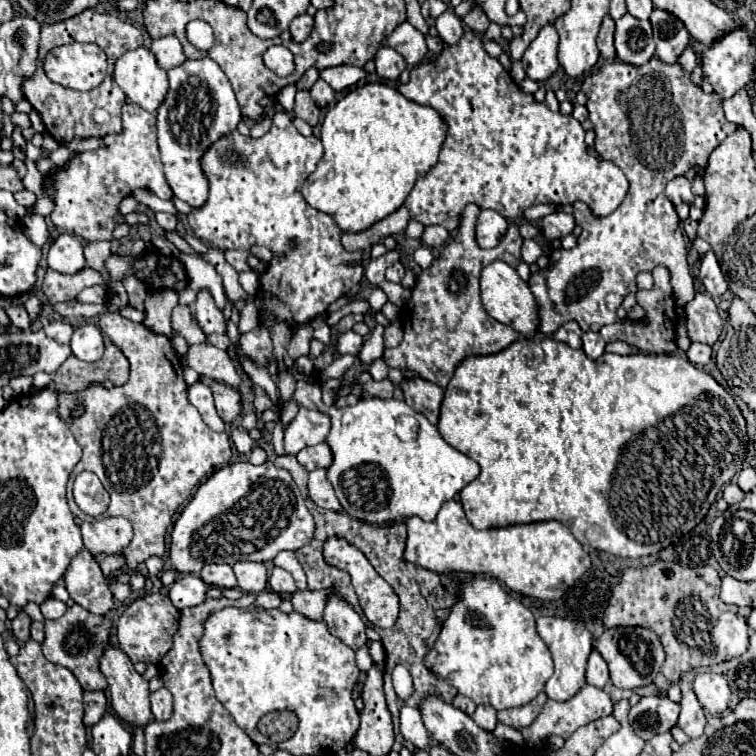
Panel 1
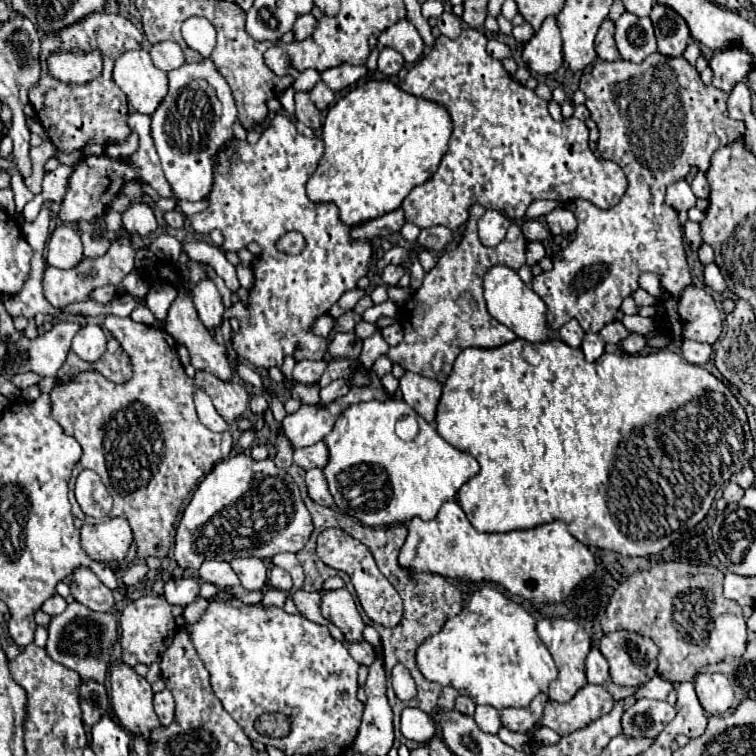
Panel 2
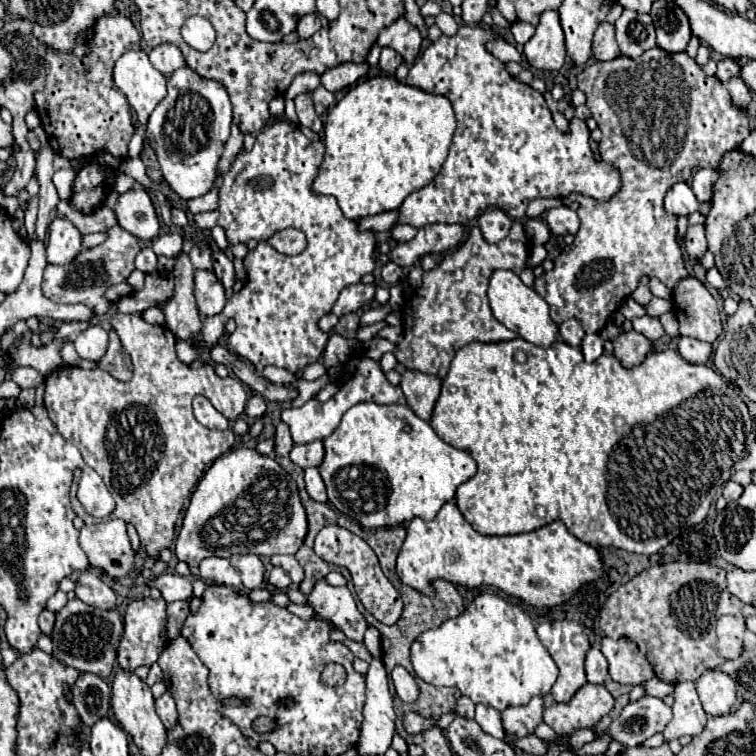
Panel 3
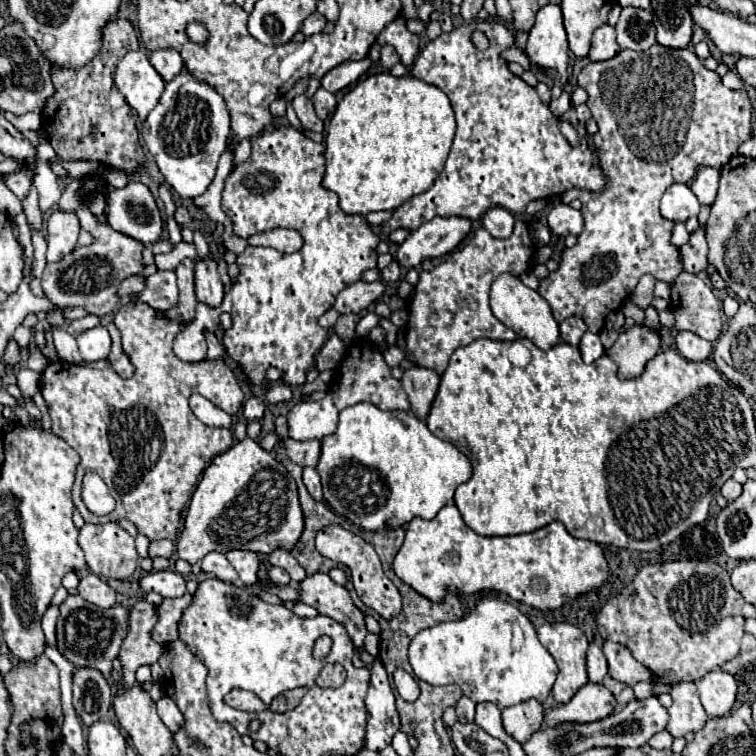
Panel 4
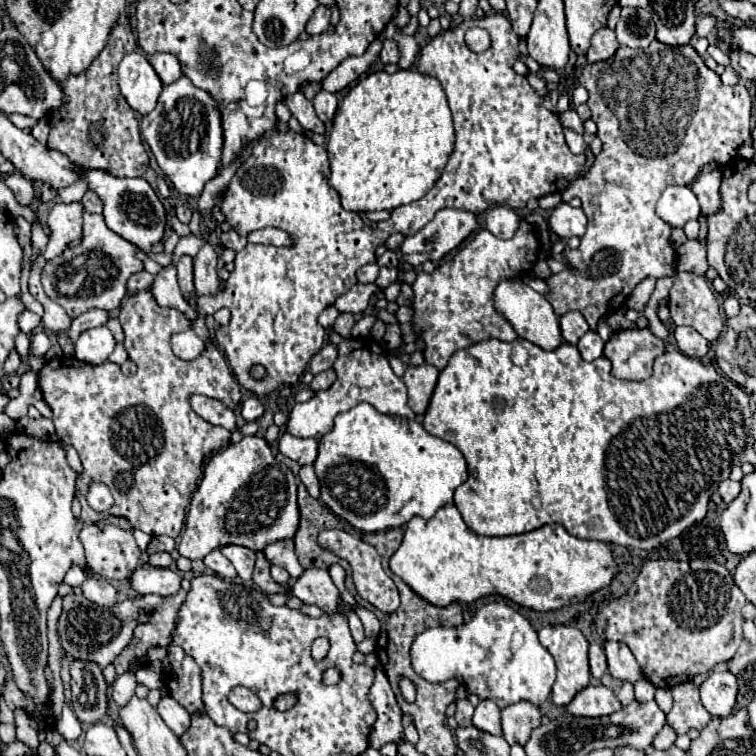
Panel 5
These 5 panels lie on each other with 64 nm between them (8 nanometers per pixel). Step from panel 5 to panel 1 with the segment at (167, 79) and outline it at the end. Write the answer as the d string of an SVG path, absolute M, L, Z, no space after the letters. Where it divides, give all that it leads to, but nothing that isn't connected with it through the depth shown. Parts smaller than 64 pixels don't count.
M166 36L166 38L154 40L152 46L150 46L150 50L156 56L158 66L164 68L164 70L176 68L176 66L180 66L186 60L182 44L174 36Z

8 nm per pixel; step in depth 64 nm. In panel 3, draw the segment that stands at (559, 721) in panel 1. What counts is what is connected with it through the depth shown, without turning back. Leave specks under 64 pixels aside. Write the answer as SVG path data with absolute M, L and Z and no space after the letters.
M584 684L570 702L566 704L554 704L550 708L544 710L544 722L556 732L556 734L570 734L578 728L582 728L580 720L586 720L586 728L588 726L596 726L600 722L600 718L604 718L610 710L614 708L614 698L612 694L602 686L602 684Z

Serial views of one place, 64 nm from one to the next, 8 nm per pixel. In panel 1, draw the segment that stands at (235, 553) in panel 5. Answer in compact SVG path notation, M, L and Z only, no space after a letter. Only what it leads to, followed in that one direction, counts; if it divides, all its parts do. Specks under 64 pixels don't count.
M236 562L232 568L242 592L260 594L262 590L266 590L268 572L262 562Z

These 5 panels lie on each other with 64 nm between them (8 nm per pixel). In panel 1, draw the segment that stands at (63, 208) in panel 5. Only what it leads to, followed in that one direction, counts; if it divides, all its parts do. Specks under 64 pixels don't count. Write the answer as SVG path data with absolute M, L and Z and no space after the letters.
M68 232L60 234L48 250L48 266L64 274L74 274L82 270L86 266L86 258L82 254L82 240Z

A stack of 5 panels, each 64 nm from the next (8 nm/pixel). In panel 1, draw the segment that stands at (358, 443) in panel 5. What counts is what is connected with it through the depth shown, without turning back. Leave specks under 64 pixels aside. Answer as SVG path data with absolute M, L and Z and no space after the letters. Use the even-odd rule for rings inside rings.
M362 398L356 406L332 406L328 414L332 418L332 430L326 438L326 444L332 450L332 464L326 472L330 484L334 486L336 498L340 500L344 512L352 518L364 520L368 524L392 524L410 516L418 516L430 522L436 518L440 506L446 500L452 500L464 486L468 486L480 474L480 466L476 464L476 460L444 442L438 428L432 426L422 414L412 410L404 400ZM402 414L412 414L420 422L420 432L414 442L402 442L394 432L394 426Z

